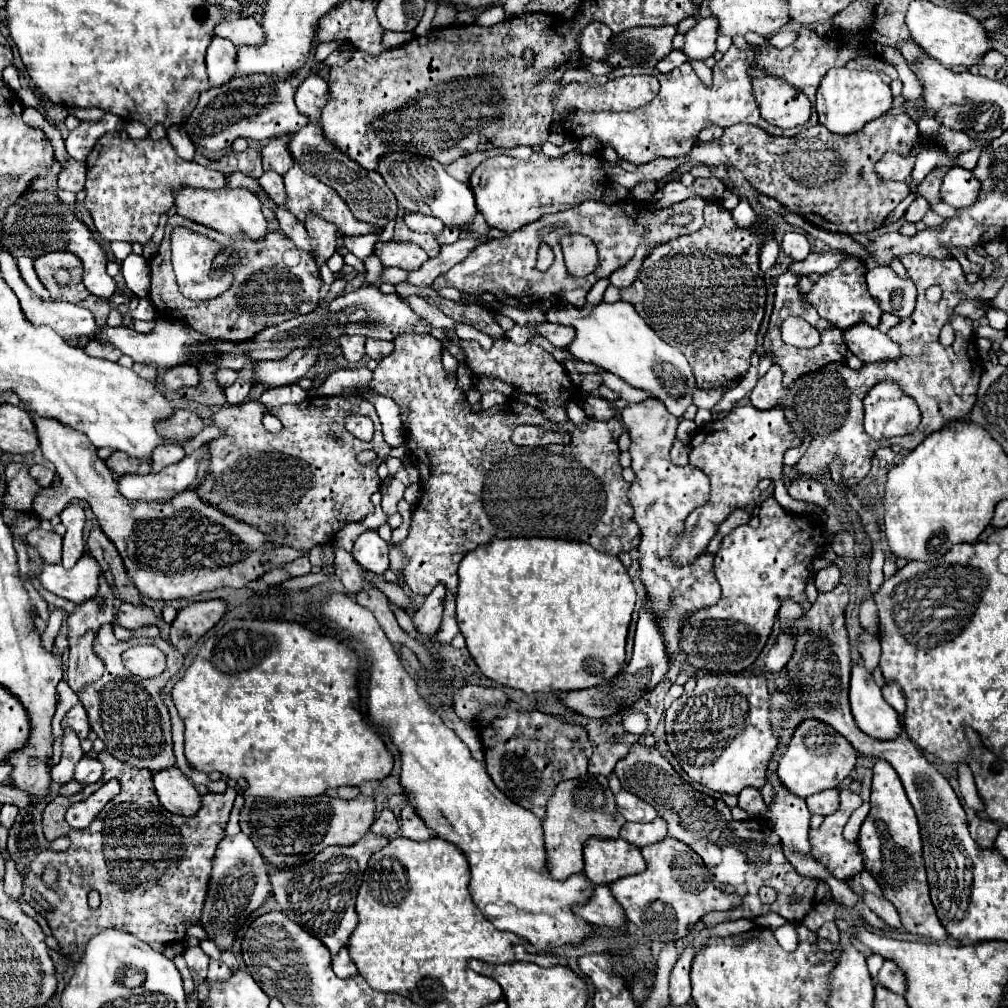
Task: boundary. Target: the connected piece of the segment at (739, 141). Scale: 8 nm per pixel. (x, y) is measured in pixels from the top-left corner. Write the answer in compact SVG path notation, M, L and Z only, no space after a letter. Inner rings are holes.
M908 114L880 116L868 122L860 132L848 136L832 134L822 124L806 128L794 138L772 136L762 128L748 124L734 124L726 128L718 140L698 142L696 148L684 156L656 158L644 166L638 166L634 172L626 172L618 164L604 160L604 170L614 182L632 190L638 182L658 182L690 162L700 162L706 166L728 164L738 168L750 186L760 194L778 200L784 208L800 214L810 224L828 232L866 234L880 228L886 216L910 194L910 188L904 182L882 180L874 164L888 150L908 156L916 138L918 126Z

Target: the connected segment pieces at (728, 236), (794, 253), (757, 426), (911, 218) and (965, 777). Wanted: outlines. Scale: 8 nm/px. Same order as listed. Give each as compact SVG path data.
M710 200L704 208L704 226L694 232L656 244L640 268L638 280L620 290L622 300L636 306L636 310L646 318L652 330L668 344L676 346L690 362L696 386L704 390L722 390L728 382L738 382L744 378L750 366L750 356L756 350L756 334L762 324L764 304L766 304L766 284L760 276L760 244L772 234L774 222L768 216L758 216L756 226L738 228L732 212L728 212L720 202Z
M786 232L784 238L782 238L782 250L794 262L800 262L800 260L804 260L804 256L810 254L810 242L808 242L808 238L804 234Z
M736 406L724 420L710 422L702 426L692 438L690 462L700 468L712 484L712 494L708 504L702 510L694 510L686 524L694 524L692 532L684 532L680 544L672 550L672 560L678 564L688 564L696 560L700 552L706 550L708 542L718 532L718 526L728 518L734 508L750 510L752 490L762 478L770 478L774 483L774 498L789 510L804 513L808 506L799 500L794 500L787 492L782 475L782 456L788 448L800 446L800 438L788 426L784 412L780 406L772 410L758 410L754 406Z
M918 196L912 204L910 204L910 208L908 208L908 212L904 214L904 220L902 222L910 222L910 224L916 224L916 222L920 222L922 220L922 216L926 214L926 210L930 208L930 204L922 198L922 196Z
M958 764L958 786L960 786L960 794L962 794L964 802L972 810L976 810L976 812L984 810L984 802L976 790L976 784L974 784L974 778L972 778L968 764Z

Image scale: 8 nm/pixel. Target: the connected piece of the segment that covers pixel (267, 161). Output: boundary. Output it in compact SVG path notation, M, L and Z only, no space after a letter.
M278 136L268 142L268 146L262 150L264 170L274 170L278 174L286 174L292 168L294 160L292 160L286 144L288 144L288 136Z

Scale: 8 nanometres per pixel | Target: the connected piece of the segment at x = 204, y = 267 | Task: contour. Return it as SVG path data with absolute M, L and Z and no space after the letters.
M176 228L176 232L172 234L172 264L174 264L176 278L178 278L178 288L180 288L180 292L184 292L186 298L208 302L212 298L222 296L230 288L230 284L234 280L234 276L230 274L230 266L224 268L220 278L212 278L212 274L214 274L212 260L222 250L224 248L218 242L214 242L214 240L210 240L206 236L200 236L196 232L188 232L186 228Z

